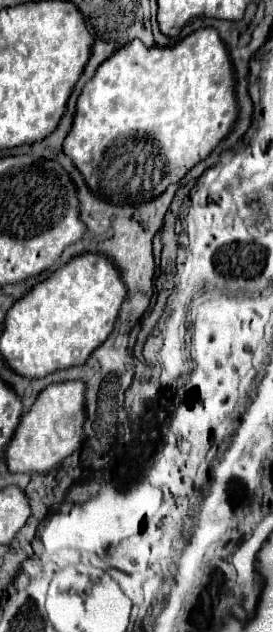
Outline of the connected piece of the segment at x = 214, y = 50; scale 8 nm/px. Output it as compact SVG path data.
M202 28L174 46L146 48L134 40L110 56L84 86L64 152L82 172L90 190L116 206L138 206L160 196L170 184L180 182L202 162L236 126L238 100L234 66L226 44L214 28Z

